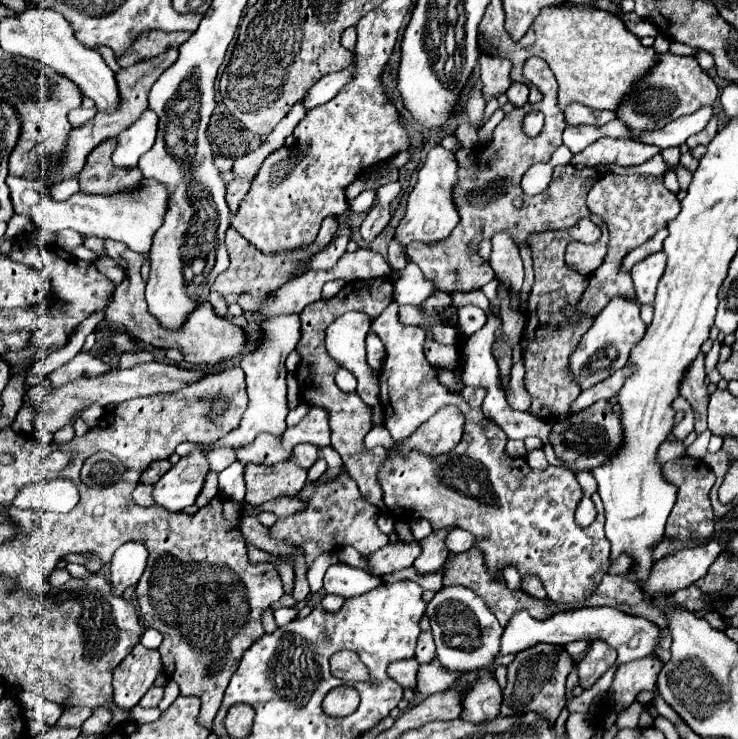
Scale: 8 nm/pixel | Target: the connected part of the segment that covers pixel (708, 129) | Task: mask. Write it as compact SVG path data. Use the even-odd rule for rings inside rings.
M712 115L710 123L708 123L708 125L706 125L706 127L704 127L700 133L696 133L696 135L688 137L686 145L688 145L690 149L694 149L696 145L708 145L708 143L714 139L716 131L718 131L718 117L716 117L716 115Z

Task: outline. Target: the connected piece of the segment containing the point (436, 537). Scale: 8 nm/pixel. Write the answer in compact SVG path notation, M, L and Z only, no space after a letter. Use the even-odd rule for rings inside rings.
M448 527L448 529L442 529L440 533L430 533L428 537L424 537L420 541L420 547L422 547L422 553L420 557L414 561L414 569L420 571L420 573L430 573L430 571L438 571L446 559L448 559L448 547L444 545L444 539L446 535L452 531L454 527Z

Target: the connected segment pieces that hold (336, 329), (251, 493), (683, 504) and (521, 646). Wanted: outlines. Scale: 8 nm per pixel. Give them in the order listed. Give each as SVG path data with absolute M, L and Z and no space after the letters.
M356 311L347 312L338 317L326 329L326 349L342 367L346 367L358 379L356 393L364 399L364 403L374 407L380 403L380 387L378 387L378 379L372 379L374 369L366 363L366 335L370 331L370 323L372 319L367 314Z
M290 461L276 465L246 465L246 501L262 505L282 495L296 495L306 485L306 469Z
M684 455L684 457L680 457L676 461L668 461L664 465L664 477L678 487L678 501L666 523L666 537L680 539L680 541L710 537L714 533L714 511L712 511L712 503L710 503L710 489L714 485L712 469L708 469L708 465L704 465L704 461Z
M582 607L582 609L572 609L572 611L562 611L556 613L554 617L546 619L546 621L536 621L528 615L528 611L518 611L508 627L504 629L502 635L502 651L500 655L508 655L508 653L518 653L524 651L536 643L554 643L554 645L566 645L570 641L578 641L578 639L586 639L586 641L594 641L594 639L602 639L606 641L610 647L614 647L617 651L616 663L600 678L598 681L580 696L576 696L570 701L566 707L570 713L588 713L589 707L595 698L601 692L607 692L615 675L616 669L622 663L628 663L632 659L640 659L640 657L648 657L652 655L652 651L658 645L660 639L660 629L650 623L644 617L634 617L634 615L626 615L618 609L612 607Z

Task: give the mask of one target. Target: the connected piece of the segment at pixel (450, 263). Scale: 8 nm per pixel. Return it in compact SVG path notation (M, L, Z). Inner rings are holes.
M530 57L522 67L522 75L542 91L544 95L542 101L536 105L528 103L520 109L512 109L512 113L498 123L492 143L476 147L478 167L458 169L458 185L454 187L454 201L460 211L460 223L456 225L452 235L434 245L418 243L418 241L408 245L410 261L414 261L424 271L424 275L436 283L440 291L446 293L474 291L486 285L488 281L492 281L494 273L490 273L490 265L478 257L476 249L482 239L490 239L494 233L500 231L508 231L516 243L526 243L532 231L568 229L576 225L576 221L580 221L582 217L590 217L600 225L602 237L592 245L580 245L578 241L572 241L566 249L566 263L576 265L580 273L592 273L602 263L608 251L608 229L604 221L592 215L586 207L586 195L596 183L596 179L600 177L598 169L576 169L572 165L556 167L550 187L544 193L534 197L526 195L520 187L522 175L530 165L550 161L552 153L563 144L562 133L566 129L564 113L558 109L556 103L558 83L550 73L546 61L540 57ZM532 111L542 111L546 117L538 137L528 137L522 131L522 121Z

